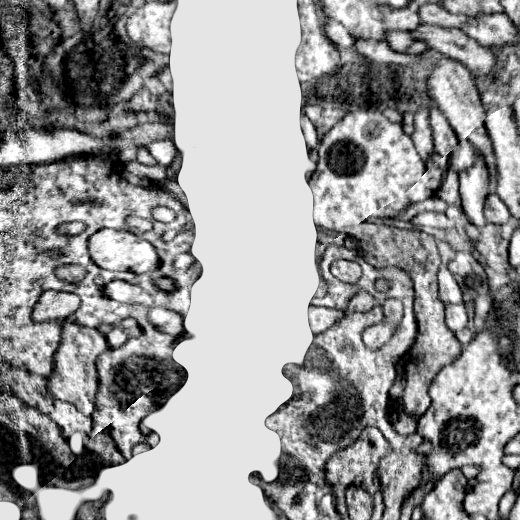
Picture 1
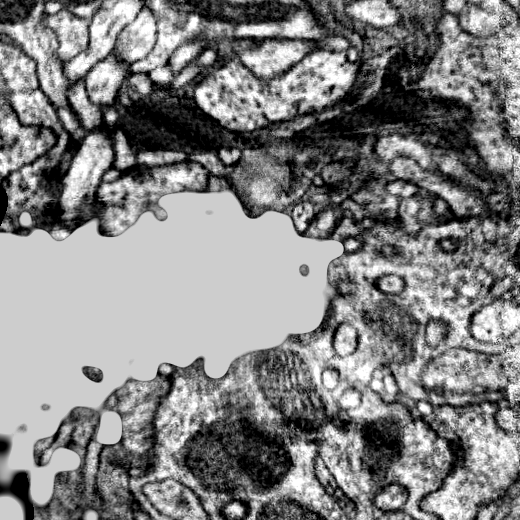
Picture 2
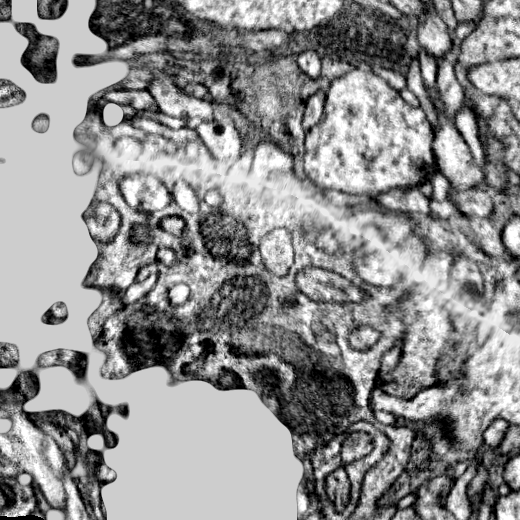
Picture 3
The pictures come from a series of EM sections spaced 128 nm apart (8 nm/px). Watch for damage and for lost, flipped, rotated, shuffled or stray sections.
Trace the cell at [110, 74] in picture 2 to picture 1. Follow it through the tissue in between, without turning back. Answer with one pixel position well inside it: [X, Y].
[449, 83]

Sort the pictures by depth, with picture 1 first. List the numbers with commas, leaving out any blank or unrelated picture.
1, 3, 2

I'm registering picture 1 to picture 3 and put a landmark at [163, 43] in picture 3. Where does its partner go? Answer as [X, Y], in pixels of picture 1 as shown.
[153, 88]

